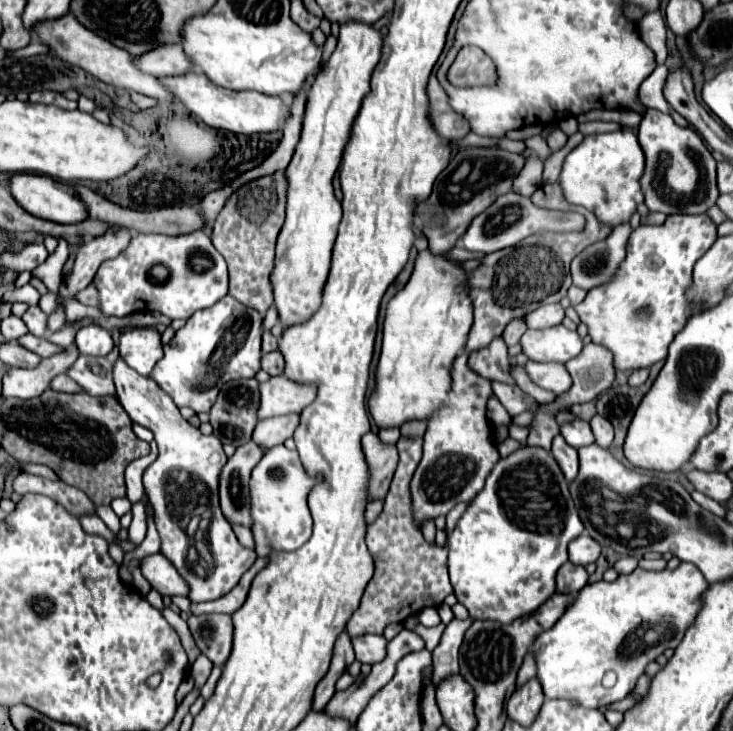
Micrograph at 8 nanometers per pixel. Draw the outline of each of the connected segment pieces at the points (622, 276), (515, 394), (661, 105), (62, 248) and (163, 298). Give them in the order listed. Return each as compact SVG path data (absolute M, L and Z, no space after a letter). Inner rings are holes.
M674 215L662 225L642 225L630 235L626 259L614 281L590 289L582 305L576 305L592 343L612 351L618 371L652 367L668 355L674 333L686 325L694 309L688 299L692 267L714 245L716 237L716 225L708 215Z
M492 383L492 389L494 389L494 395L500 399L500 403L506 407L510 417L516 417L526 411L526 405L524 405L526 393L522 393L520 389L510 389L510 385L504 385L504 383Z
M658 65L640 85L638 89L638 103L644 109L658 109L662 113L670 113L670 105L664 97L664 83L668 79L666 65Z
M60 239L58 243L58 249L40 265L40 269L34 269L32 275L40 277L44 281L44 285L48 287L48 291L56 293L58 291L58 285L60 285L60 279L62 279L62 269L64 269L64 263L68 261L68 243Z
M204 231L190 235L176 235L176 237L134 233L128 247L122 249L118 257L108 259L100 265L92 283L98 291L98 311L104 315L126 317L130 313L156 311L170 319L188 319L194 311L212 307L228 293L228 269L224 257L214 249L210 237ZM160 269L164 269L168 275L158 277L158 273L164 273Z

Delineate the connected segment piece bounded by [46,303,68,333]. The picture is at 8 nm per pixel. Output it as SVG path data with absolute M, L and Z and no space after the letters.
M58 303L58 307L56 307L56 311L54 313L50 313L48 315L48 331L50 333L56 333L56 331L60 331L64 325L66 325L66 313L64 313L64 305L62 303Z

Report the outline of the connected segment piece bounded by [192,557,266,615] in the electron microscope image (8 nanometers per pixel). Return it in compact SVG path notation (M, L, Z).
M266 557L264 559L256 559L254 565L242 575L240 583L230 593L226 593L224 597L216 599L216 601L208 601L208 603L192 603L192 613L194 615L204 615L204 613L226 613L226 615L232 615L234 611L238 611L238 607L242 607L242 603L246 601L250 583L252 583L254 575L258 573L258 569L262 569L262 565L266 565Z

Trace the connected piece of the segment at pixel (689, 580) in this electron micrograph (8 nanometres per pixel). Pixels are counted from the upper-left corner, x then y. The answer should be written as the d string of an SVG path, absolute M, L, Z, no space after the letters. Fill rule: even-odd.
M680 563L674 571L636 569L620 575L614 583L588 583L558 623L540 633L530 647L544 695L548 699L574 699L586 707L606 707L634 691L646 665L666 649L678 647L682 631L694 621L700 609L700 595L708 587L702 573ZM614 671L614 687L604 685L604 675Z

